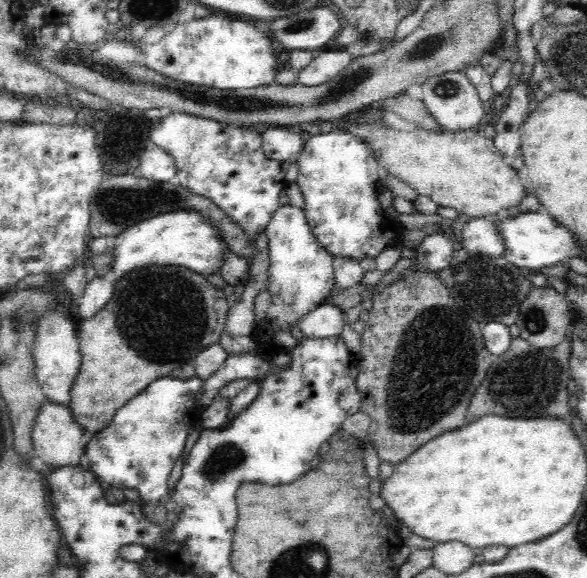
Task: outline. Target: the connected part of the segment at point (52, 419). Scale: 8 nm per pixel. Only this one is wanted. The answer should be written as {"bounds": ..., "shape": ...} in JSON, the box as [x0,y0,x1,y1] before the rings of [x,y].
{"bounds":[32,401,87,471],"shape":[[[50,401],[43,404],[35,418],[32,430],[32,446],[35,463],[45,471],[51,471],[65,466],[80,466],[86,453],[87,444],[83,444],[83,427],[75,422],[70,407],[53,404]]]}

